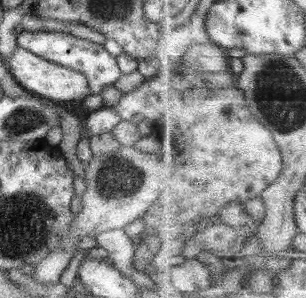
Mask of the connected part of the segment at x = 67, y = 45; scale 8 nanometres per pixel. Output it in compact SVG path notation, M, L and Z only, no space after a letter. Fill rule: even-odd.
M23 30L16 37L16 42L19 47L43 59L47 59L47 61L70 67L75 71L80 71L81 75L85 75L85 79L87 79L87 83L89 83L89 94L90 97L93 98L100 96L103 92L103 87L107 87L107 85L114 86L123 75L121 70L119 70L119 66L117 66L115 57L101 44L77 38L72 34L64 32L45 32L42 30L36 32Z

